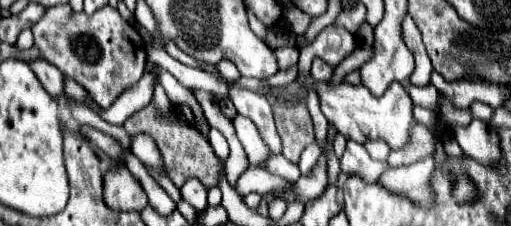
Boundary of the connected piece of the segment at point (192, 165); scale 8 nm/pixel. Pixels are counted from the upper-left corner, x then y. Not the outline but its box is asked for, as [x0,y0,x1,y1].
[124,83,220,189]

